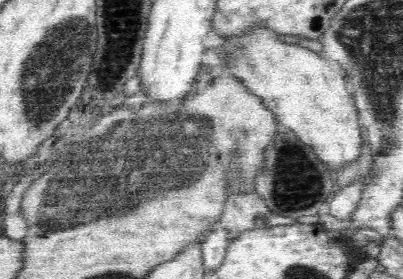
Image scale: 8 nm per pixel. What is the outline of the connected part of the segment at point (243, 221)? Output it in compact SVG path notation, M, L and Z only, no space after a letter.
M243 192L229 196L221 216L221 226L228 232L230 243L245 230L263 230L279 224L293 224L293 221L292 218L273 214L255 192L247 196Z

